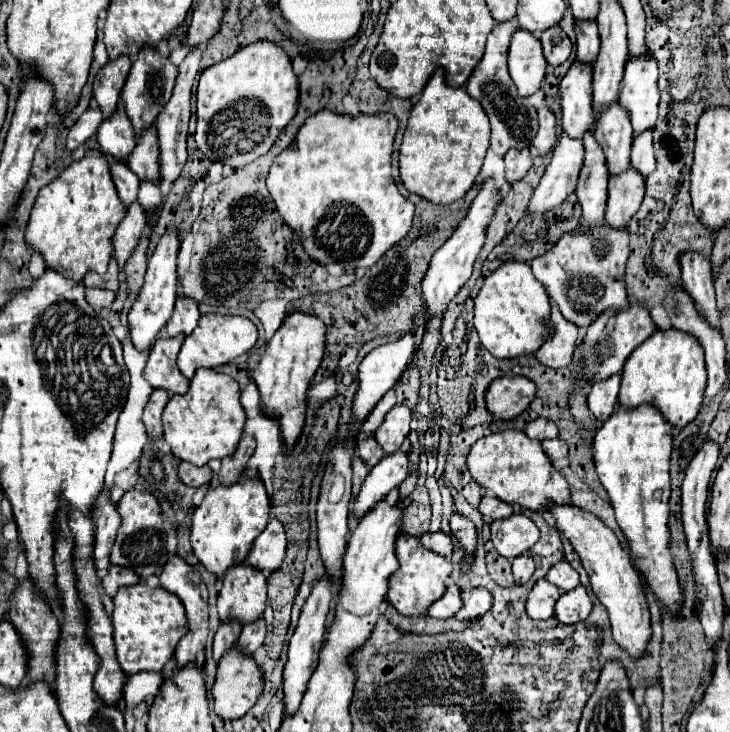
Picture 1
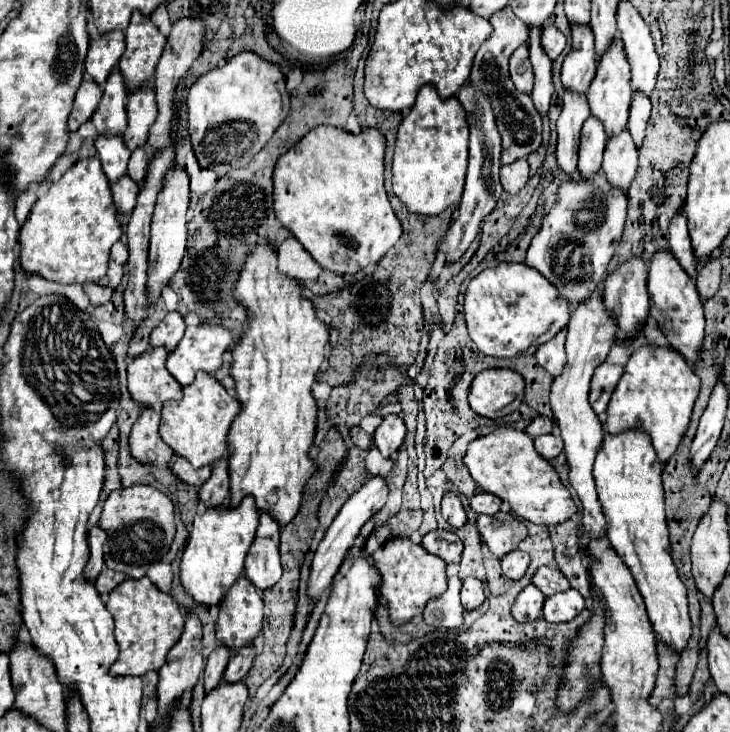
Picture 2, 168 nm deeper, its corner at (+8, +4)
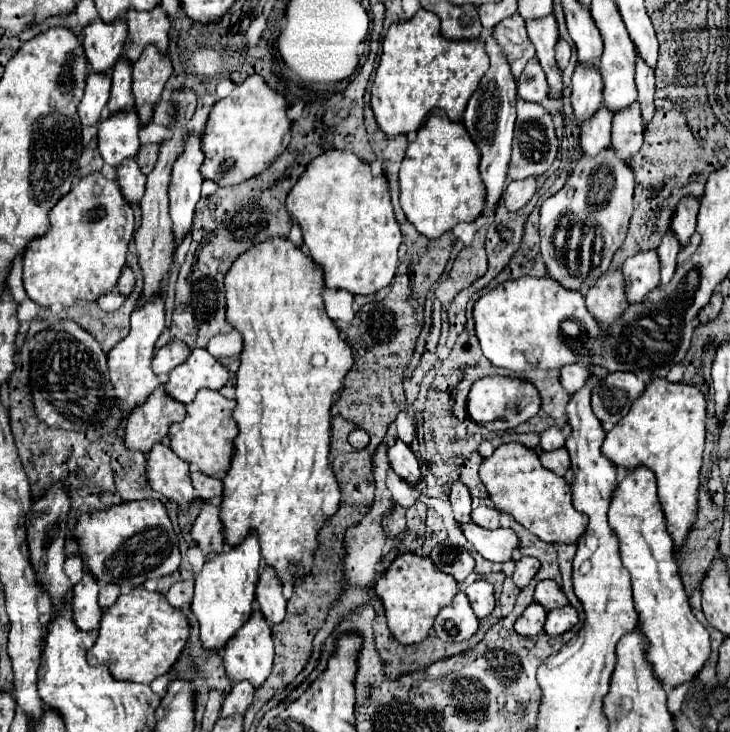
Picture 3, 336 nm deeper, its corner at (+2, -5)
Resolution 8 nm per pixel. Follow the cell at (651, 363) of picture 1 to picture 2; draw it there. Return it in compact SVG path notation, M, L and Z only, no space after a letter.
M642 345L630 355L624 375L612 393L606 429L608 433L620 433L630 427L644 429L652 437L658 459L668 461L688 429L698 391L700 379L678 351L670 347Z

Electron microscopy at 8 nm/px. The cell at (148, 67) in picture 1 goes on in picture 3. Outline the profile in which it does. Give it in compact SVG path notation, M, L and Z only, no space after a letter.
M160 4L148 12L130 10L130 14L126 14L124 20L128 24L128 38L126 38L126 46L124 46L124 56L130 62L136 62L148 44L154 44L160 52L166 52L170 20Z

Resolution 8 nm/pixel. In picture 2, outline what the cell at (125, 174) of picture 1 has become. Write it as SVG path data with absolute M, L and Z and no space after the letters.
M96 137L94 145L108 181L116 183L120 177L126 175L126 167L130 159L130 151L122 143L122 137Z

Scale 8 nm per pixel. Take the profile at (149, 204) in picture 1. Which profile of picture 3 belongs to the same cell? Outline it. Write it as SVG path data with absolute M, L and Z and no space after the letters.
M146 144L146 146L140 146L138 154L136 154L136 160L138 160L138 166L144 174L150 174L156 166L156 160L158 160L158 150L160 150L160 144Z

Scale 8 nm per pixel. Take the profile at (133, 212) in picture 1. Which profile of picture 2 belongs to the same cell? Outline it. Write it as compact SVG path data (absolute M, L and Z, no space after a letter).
M128 175L112 185L114 203L116 203L116 209L118 209L120 215L130 215L132 213L132 209L136 207L138 191L140 191L140 185L136 185Z

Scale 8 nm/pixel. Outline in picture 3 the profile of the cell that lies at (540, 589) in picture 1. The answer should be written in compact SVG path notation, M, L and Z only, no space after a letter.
M532 602L532 604L522 612L522 616L516 620L514 630L516 630L520 636L532 638L532 636L538 636L538 634L542 632L544 622L546 622L546 610L544 610L538 602Z

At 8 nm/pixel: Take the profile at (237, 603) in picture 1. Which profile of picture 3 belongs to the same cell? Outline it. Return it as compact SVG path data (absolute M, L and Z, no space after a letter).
M260 612L252 614L252 618L236 632L234 640L226 646L224 652L224 668L226 676L232 684L238 684L242 680L248 680L252 686L262 686L266 678L272 672L272 660L274 660L274 646L272 646L272 636L270 636L270 626L264 620Z

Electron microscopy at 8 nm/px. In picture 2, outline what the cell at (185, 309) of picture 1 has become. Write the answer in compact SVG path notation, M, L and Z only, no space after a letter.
M172 311L172 313L168 313L168 315L164 317L164 321L152 331L152 335L150 335L150 345L152 345L152 347L166 347L168 351L172 351L172 349L178 345L178 341L182 339L184 329L186 329L186 325L184 325L182 315L180 315L178 311Z

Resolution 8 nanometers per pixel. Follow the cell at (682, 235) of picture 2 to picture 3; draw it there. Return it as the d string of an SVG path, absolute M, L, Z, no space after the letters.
M694 196L682 198L682 200L678 202L678 206L676 206L676 212L674 212L674 216L672 216L670 228L672 228L672 232L676 234L676 238L680 240L682 246L690 240L690 236L692 236L694 230L696 230L698 206L700 206L700 202L698 202Z

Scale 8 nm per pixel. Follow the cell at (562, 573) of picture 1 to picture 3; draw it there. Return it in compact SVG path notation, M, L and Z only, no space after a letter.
M542 580L534 590L534 600L542 604L546 610L554 610L568 604L562 588L554 580Z

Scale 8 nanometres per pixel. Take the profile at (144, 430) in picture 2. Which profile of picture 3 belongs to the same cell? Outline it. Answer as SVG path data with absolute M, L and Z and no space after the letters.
M168 444L154 446L148 454L148 482L150 486L178 504L180 510L188 510L194 500L194 488L190 482L188 464L180 460Z

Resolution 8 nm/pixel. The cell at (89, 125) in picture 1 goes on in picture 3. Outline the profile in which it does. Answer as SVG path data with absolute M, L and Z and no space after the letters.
M94 72L88 74L86 90L78 104L78 116L80 116L82 124L86 124L86 126L98 124L100 112L106 106L108 96L110 96L110 84L112 84L110 74L94 74Z

